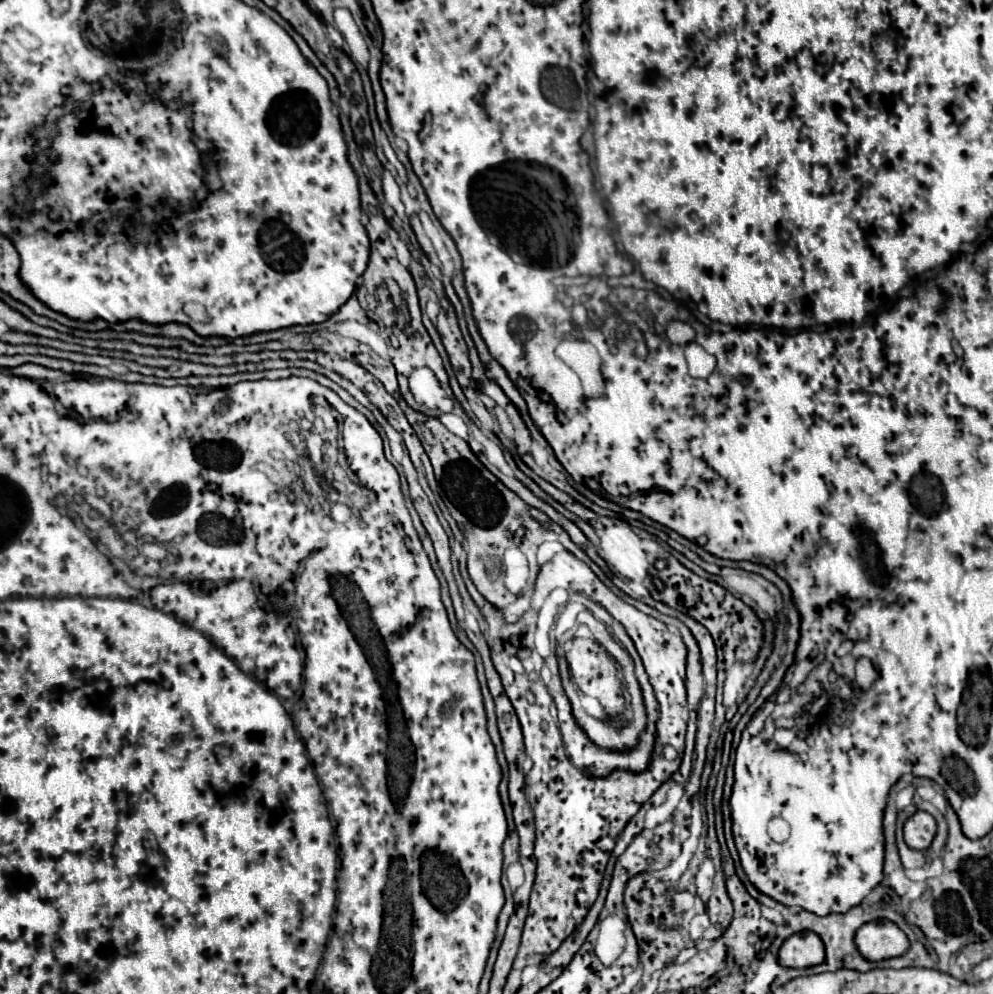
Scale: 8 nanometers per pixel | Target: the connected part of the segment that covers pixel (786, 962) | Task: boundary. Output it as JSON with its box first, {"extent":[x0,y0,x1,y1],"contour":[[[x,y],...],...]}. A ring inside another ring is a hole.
{"extent":[779,932,825,968],"contour":[[[801,932],[789,936],[781,950],[779,950],[779,962],[787,968],[809,968],[817,966],[825,960],[825,946],[821,938],[813,932]]]}

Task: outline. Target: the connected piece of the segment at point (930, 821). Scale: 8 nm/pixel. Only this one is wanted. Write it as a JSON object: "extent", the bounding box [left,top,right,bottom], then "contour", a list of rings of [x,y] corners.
{"extent":[903,810,937,850],"contour":[[[917,810],[905,822],[905,828],[903,828],[905,842],[913,850],[925,850],[925,848],[929,848],[935,832],[937,832],[935,818],[929,812],[923,812],[923,810]]]}

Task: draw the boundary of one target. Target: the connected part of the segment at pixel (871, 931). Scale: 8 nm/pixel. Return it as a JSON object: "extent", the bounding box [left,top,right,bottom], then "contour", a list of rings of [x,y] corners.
{"extent":[855,920,909,962],"contour":[[[881,920],[863,924],[855,934],[855,944],[865,960],[877,962],[905,954],[909,948],[909,938],[897,924]]]}

